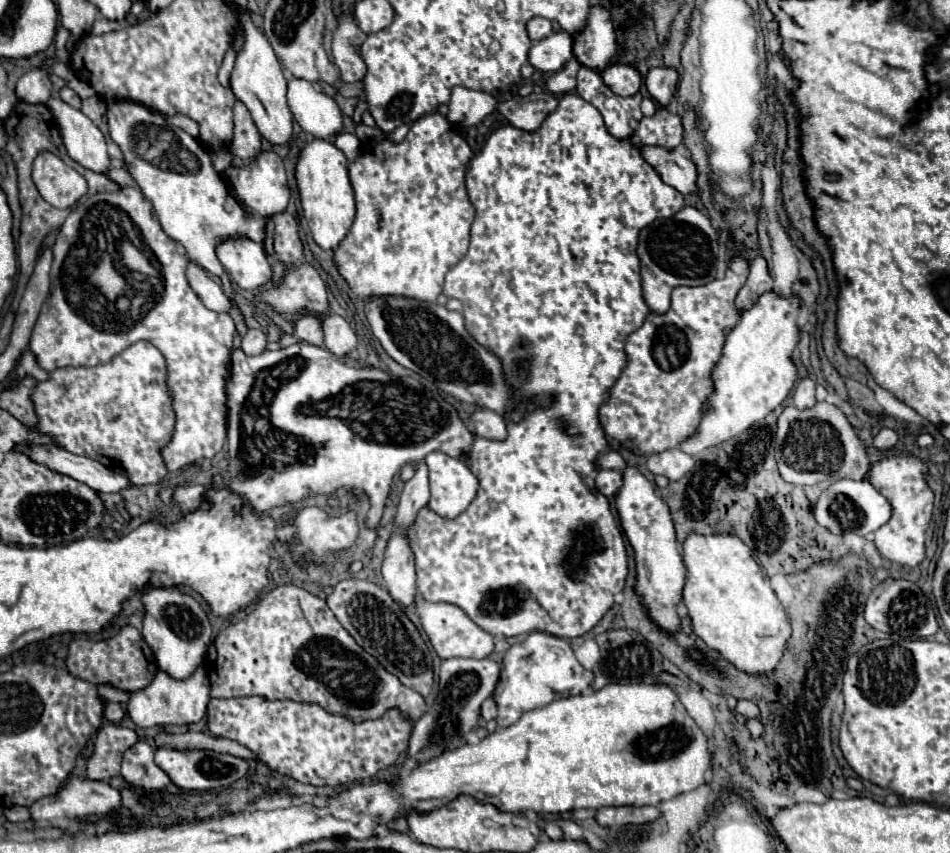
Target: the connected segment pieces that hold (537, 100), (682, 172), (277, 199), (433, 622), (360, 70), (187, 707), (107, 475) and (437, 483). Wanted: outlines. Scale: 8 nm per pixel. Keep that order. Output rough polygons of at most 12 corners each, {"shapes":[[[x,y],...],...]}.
{"shapes":[[[551,93],[515,95],[497,111],[513,125],[535,131],[555,109]],[[643,147],[643,157],[681,195],[699,193],[697,167],[681,149]],[[259,153],[223,177],[253,213],[273,217],[289,203],[283,161]],[[417,595],[423,631],[441,659],[485,659],[493,637],[457,605]],[[351,15],[339,19],[331,53],[343,81],[361,81],[359,45],[367,35]],[[159,671],[131,693],[139,727],[191,725],[206,716],[209,679],[177,681]],[[57,445],[23,453],[69,475],[97,493],[129,487],[123,473]],[[441,451],[427,455],[431,499],[445,519],[477,495],[477,477]]]}

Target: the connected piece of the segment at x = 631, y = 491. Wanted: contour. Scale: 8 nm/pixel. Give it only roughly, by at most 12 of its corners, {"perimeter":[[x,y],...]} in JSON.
{"perimeter":[[635,469],[617,511],[651,619],[679,629],[685,565],[669,507]]}

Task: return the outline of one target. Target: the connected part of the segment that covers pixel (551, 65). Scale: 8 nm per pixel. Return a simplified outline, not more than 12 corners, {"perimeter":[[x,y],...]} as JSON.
{"perimeter":[[551,33],[533,43],[529,63],[555,73],[573,59],[573,37]]}

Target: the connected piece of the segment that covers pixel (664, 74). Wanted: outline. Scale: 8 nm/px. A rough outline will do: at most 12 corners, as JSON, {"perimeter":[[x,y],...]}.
{"perimeter":[[651,69],[645,77],[647,91],[667,107],[679,83],[679,71]]}

